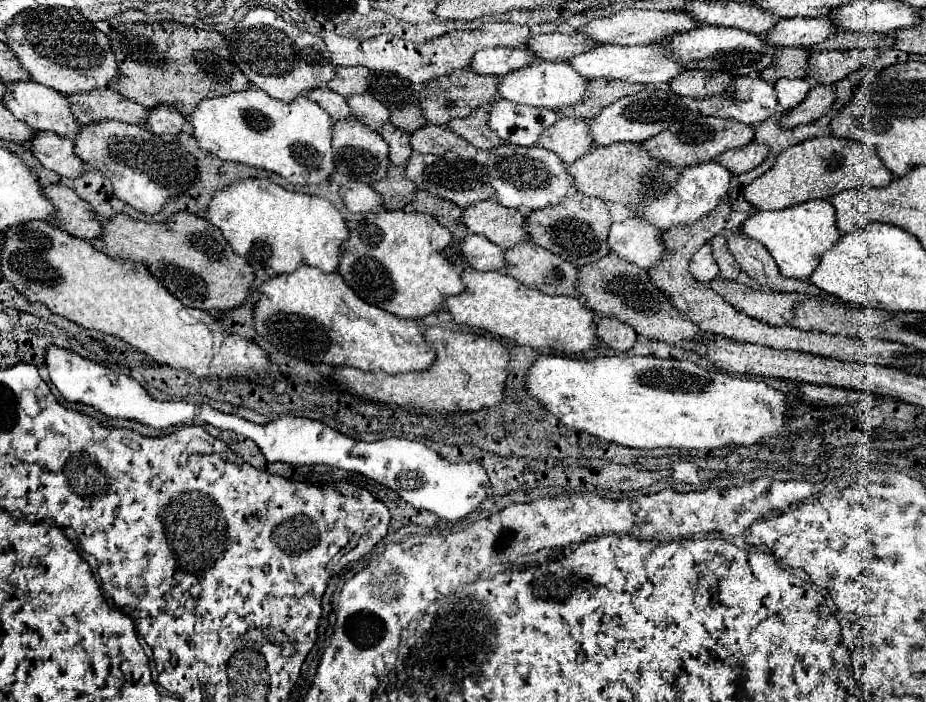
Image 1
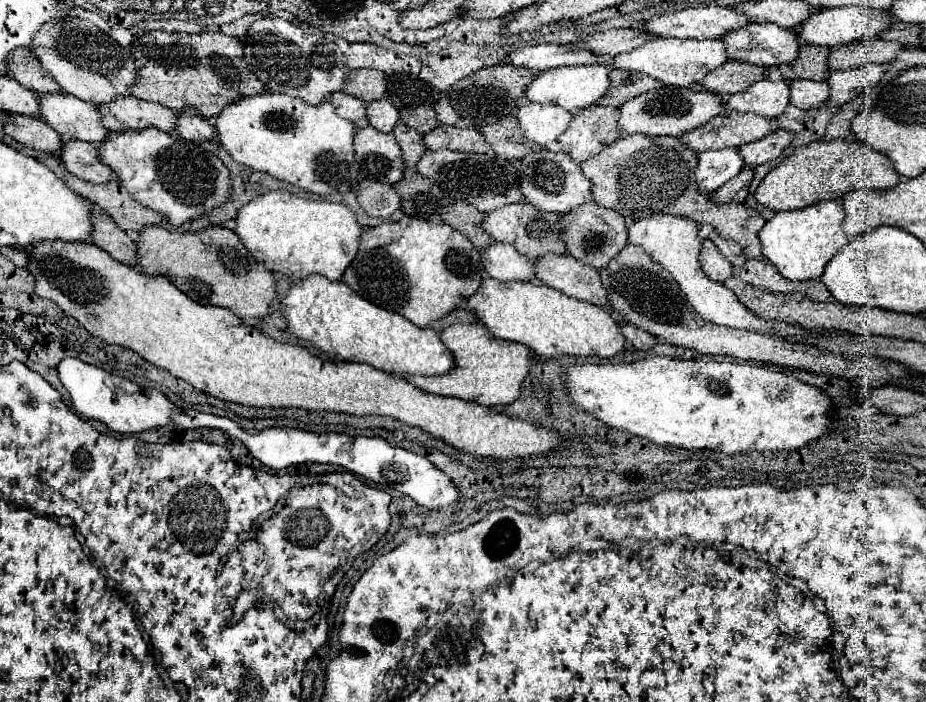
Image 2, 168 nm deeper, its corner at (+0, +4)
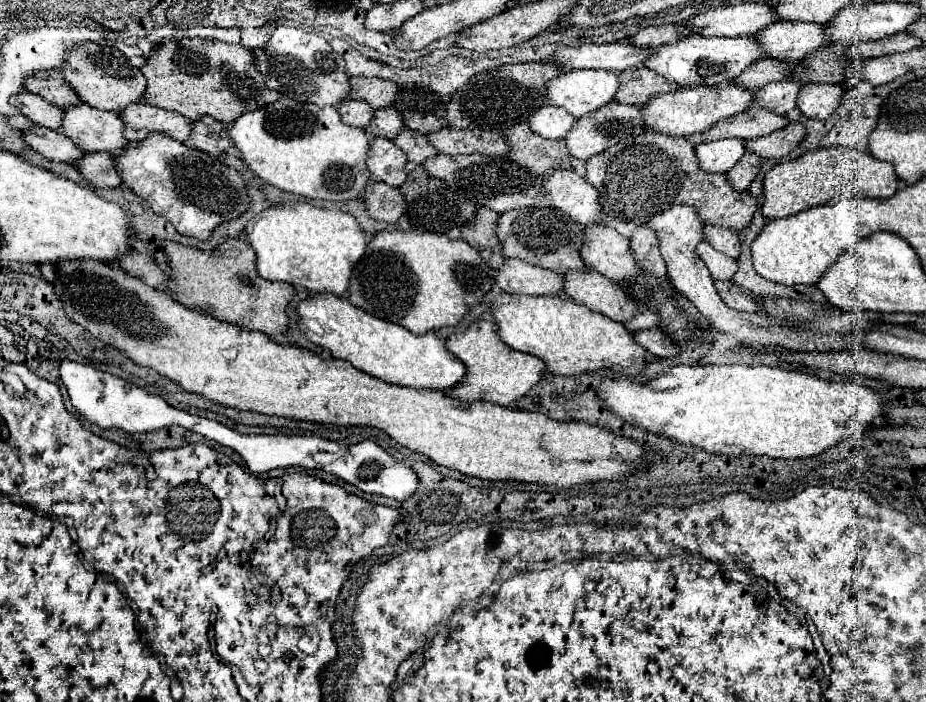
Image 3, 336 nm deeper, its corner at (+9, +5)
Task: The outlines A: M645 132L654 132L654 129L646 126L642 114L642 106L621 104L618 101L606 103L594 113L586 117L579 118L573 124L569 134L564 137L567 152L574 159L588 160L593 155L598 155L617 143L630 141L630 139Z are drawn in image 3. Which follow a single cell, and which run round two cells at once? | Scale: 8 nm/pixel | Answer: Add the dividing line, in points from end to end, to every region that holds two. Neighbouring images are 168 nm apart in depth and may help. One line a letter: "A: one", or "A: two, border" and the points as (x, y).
A: one

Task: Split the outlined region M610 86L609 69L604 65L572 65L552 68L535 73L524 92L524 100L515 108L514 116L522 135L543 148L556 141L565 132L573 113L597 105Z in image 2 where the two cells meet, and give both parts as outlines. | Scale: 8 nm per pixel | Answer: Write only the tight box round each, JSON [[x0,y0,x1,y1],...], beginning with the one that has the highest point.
[[524,63,609,113],[514,102,573,148]]

